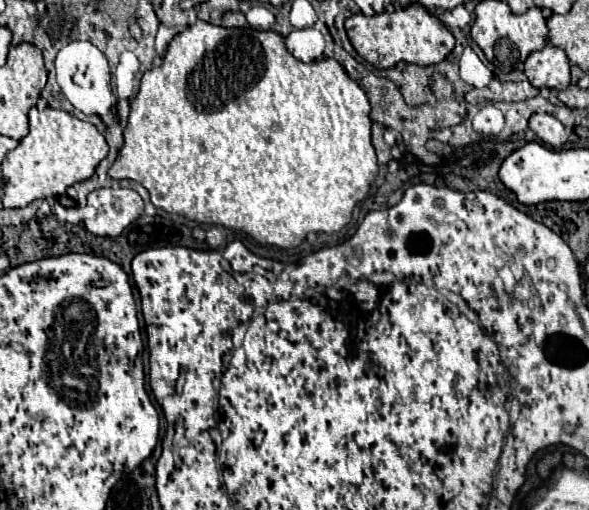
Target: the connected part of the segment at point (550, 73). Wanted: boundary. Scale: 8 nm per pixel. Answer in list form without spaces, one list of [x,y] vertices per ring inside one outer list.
[[[547,43],[541,51],[535,51],[525,61],[525,75],[537,89],[565,89],[571,81],[569,59],[563,49]]]

